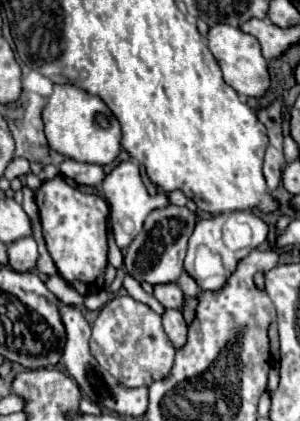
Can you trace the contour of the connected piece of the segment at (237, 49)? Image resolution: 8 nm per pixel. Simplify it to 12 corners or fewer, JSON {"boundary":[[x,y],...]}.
{"boundary":[[216,24],[208,48],[238,94],[262,96],[268,66],[254,36]]}

